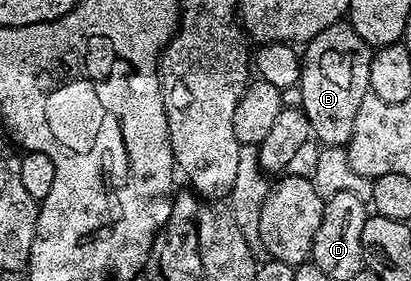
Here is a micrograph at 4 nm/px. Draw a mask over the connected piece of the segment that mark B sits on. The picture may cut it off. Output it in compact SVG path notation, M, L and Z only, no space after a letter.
M341 20L330 24L330 28L322 28L322 32L310 39L303 50L298 105L310 120L314 138L321 147L347 147L354 130L354 116L358 116L358 104L362 104L370 92L373 47L358 36L351 21Z

